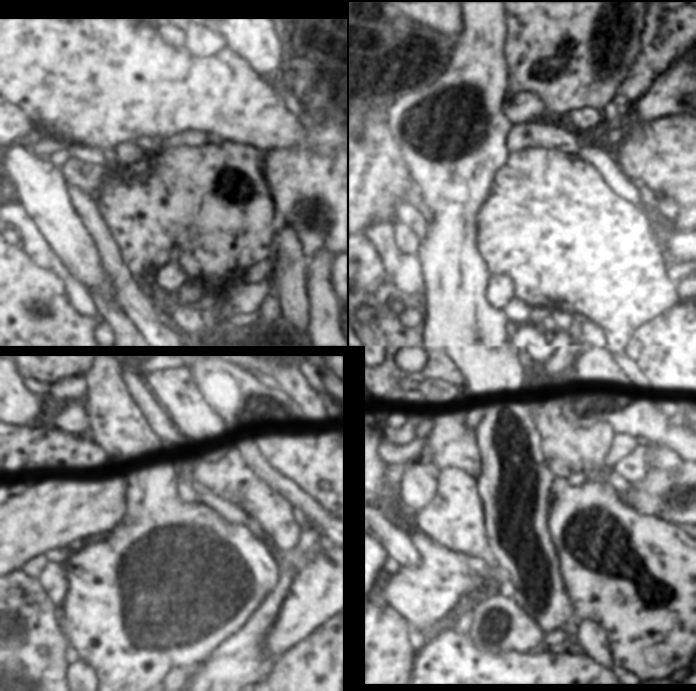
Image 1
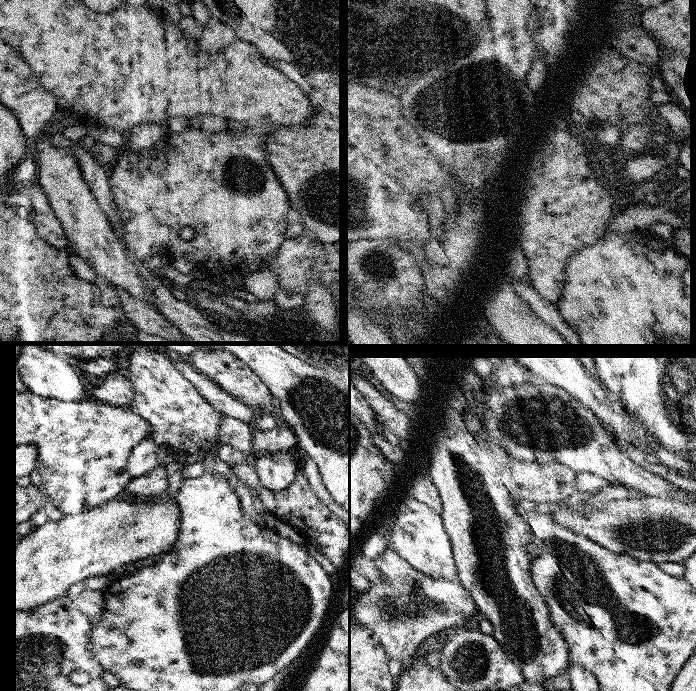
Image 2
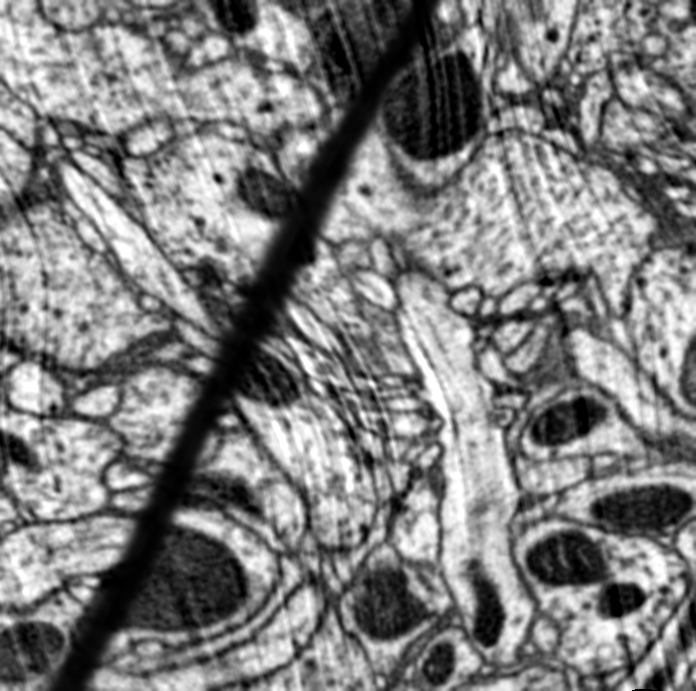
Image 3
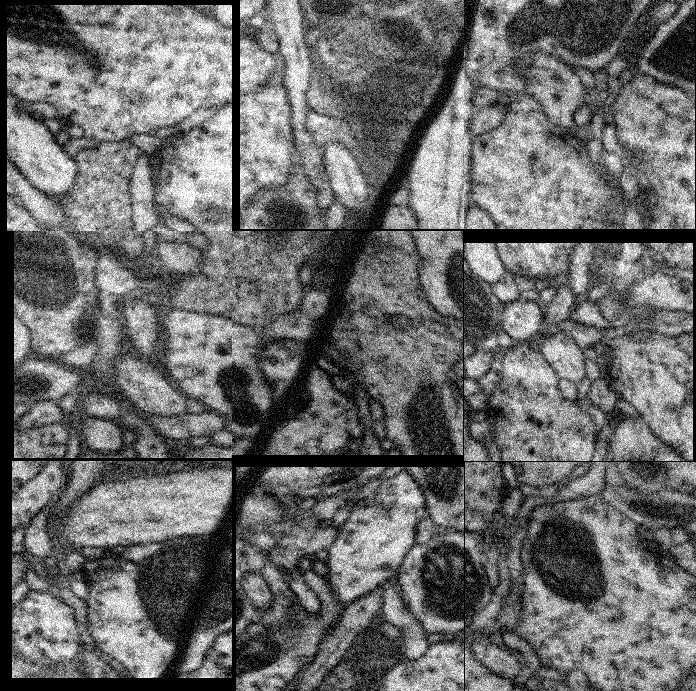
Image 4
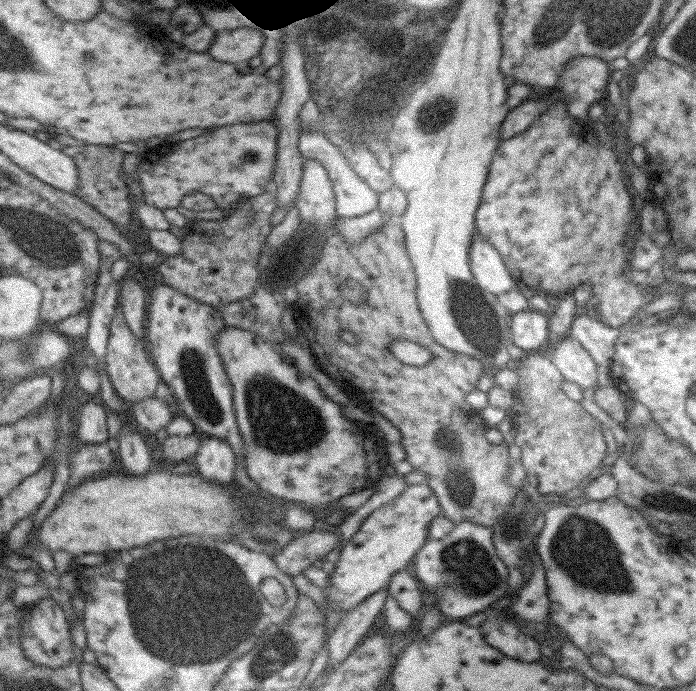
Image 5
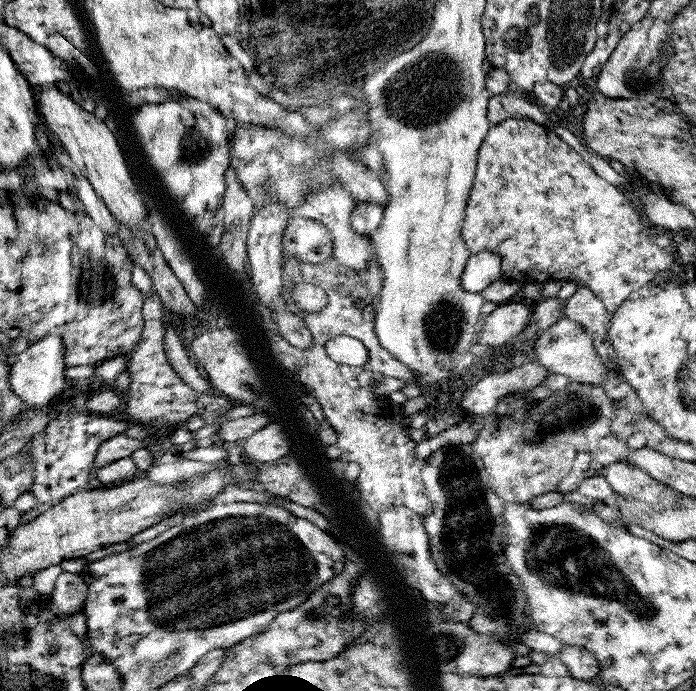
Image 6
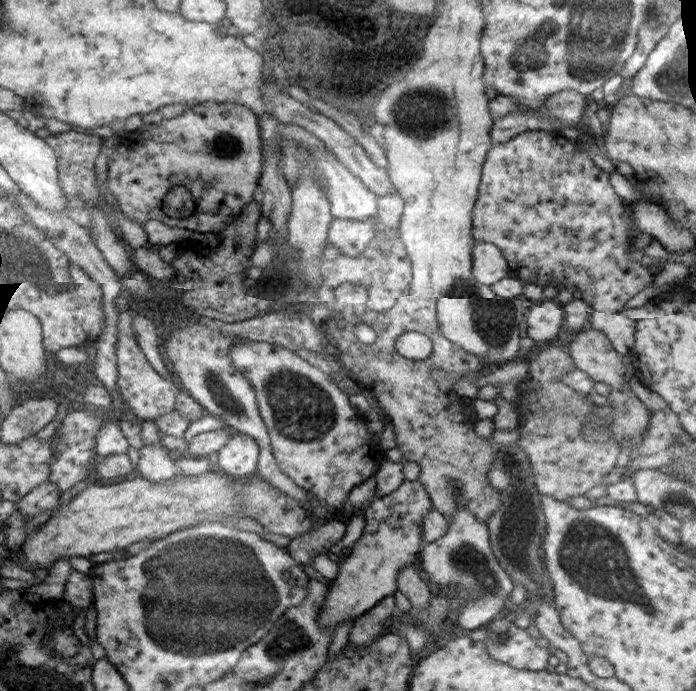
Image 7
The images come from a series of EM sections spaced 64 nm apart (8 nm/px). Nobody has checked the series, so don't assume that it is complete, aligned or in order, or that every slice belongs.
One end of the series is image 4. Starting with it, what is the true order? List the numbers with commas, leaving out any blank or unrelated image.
4, 5, 7, 6, 1, 2, 3

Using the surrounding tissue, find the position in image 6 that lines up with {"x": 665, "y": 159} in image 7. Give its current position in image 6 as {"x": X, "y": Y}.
{"x": 647, "y": 152}

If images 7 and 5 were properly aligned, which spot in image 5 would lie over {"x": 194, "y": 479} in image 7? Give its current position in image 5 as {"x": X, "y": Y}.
{"x": 172, "y": 484}

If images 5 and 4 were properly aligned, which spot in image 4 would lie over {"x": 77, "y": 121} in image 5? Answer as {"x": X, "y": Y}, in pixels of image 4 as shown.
{"x": 92, "y": 105}

